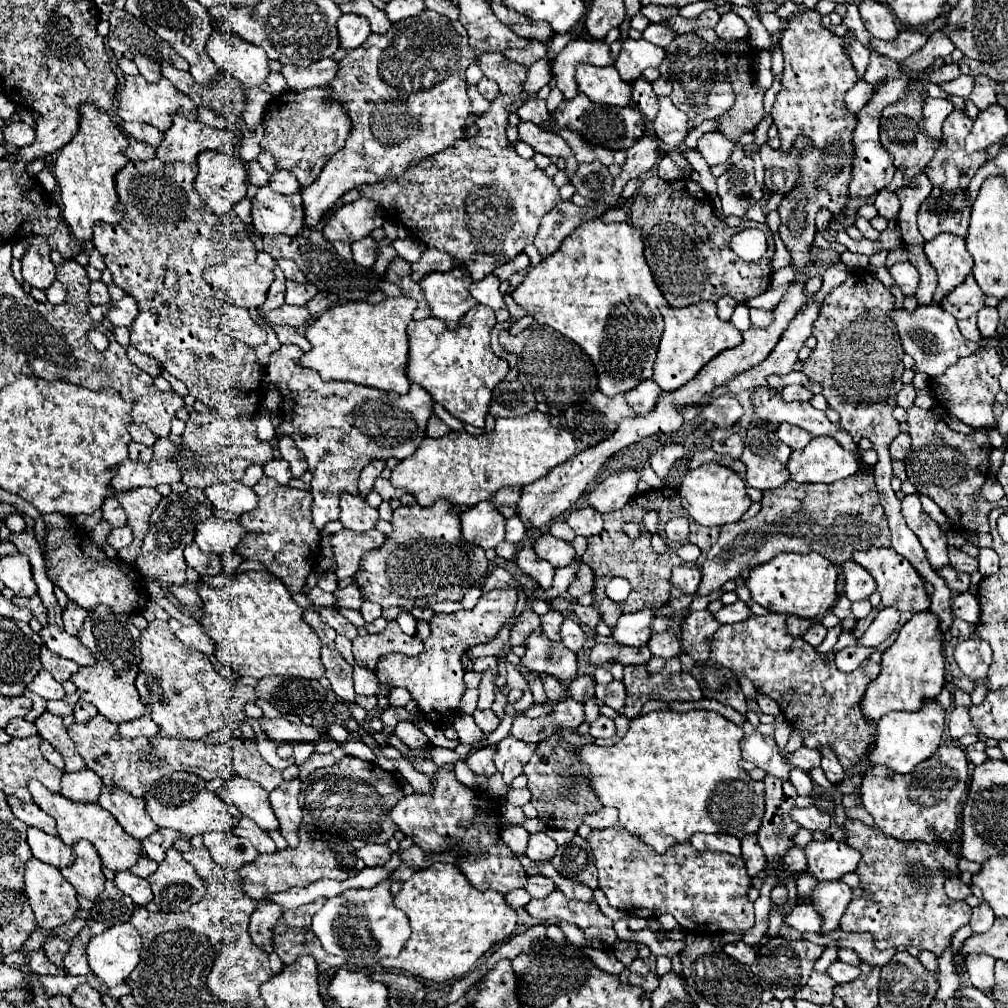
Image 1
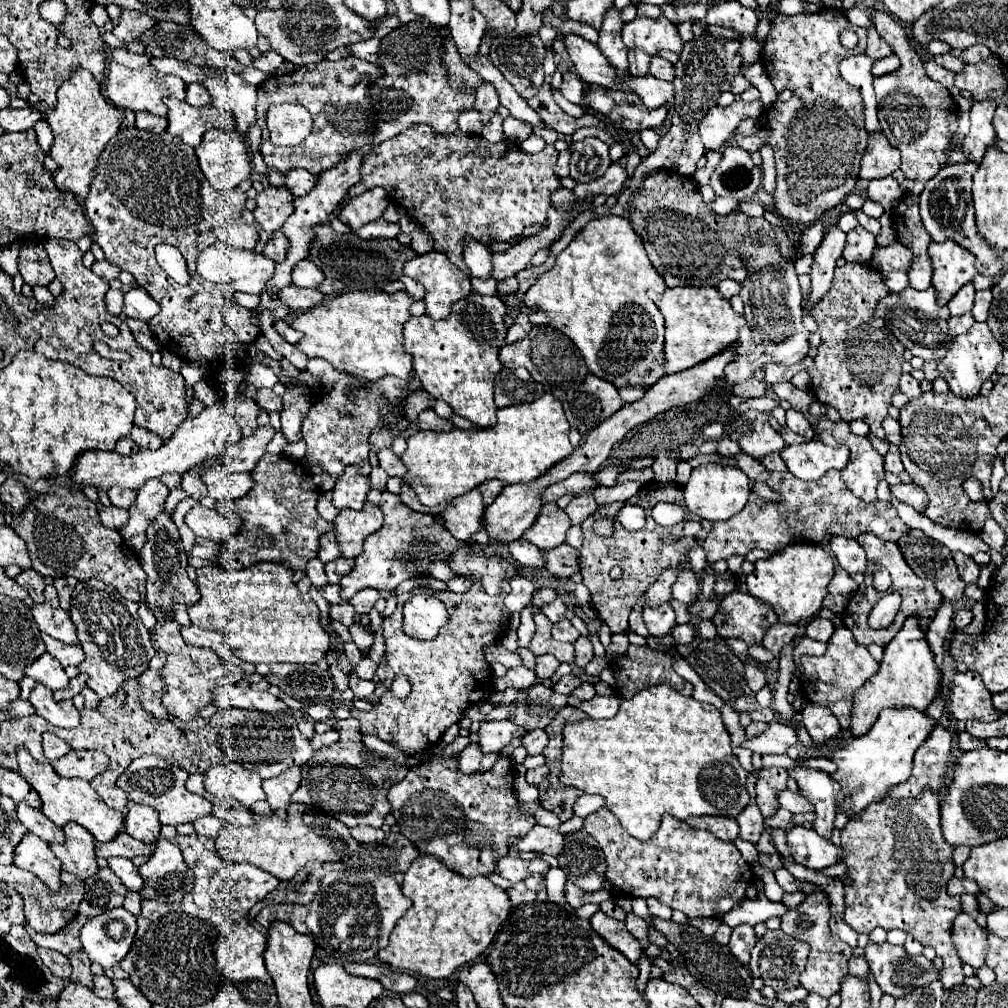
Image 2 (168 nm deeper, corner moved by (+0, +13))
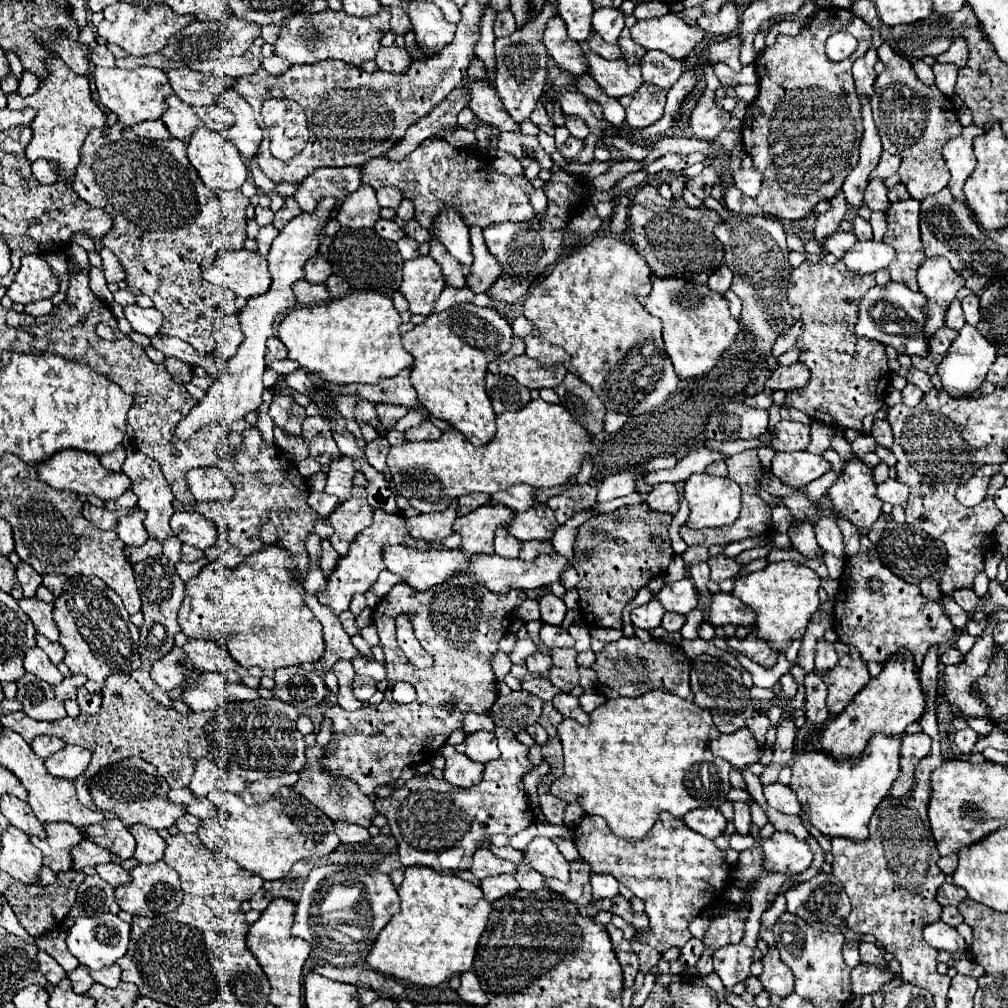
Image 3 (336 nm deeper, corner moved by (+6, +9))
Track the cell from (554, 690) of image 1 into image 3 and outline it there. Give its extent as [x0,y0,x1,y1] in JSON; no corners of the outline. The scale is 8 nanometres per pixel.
[526,651,552,675]

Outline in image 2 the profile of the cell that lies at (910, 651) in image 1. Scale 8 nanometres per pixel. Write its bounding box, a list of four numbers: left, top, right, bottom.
[850,617,940,737]

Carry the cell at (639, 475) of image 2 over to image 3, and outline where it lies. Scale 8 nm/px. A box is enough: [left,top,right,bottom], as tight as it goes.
[546,485,598,523]

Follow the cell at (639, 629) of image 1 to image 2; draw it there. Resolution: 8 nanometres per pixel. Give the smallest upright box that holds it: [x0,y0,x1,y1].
[642,561,690,605]

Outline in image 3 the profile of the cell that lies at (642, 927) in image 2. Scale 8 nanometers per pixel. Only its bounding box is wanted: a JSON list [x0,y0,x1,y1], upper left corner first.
[632,941,660,977]

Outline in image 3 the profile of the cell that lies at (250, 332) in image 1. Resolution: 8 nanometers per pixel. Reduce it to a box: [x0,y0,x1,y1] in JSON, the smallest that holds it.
[212,315,244,359]

